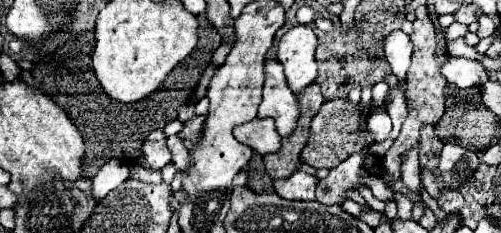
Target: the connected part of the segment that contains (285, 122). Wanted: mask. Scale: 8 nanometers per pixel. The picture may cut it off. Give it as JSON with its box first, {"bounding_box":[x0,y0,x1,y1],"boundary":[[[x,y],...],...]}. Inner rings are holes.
{"bounding_box":[258,61,298,137],"boundary":[[[266,61],[264,75],[266,81],[258,117],[272,117],[280,137],[288,137],[294,131],[294,125],[298,125],[298,97],[286,85],[284,71],[278,61]]]}

